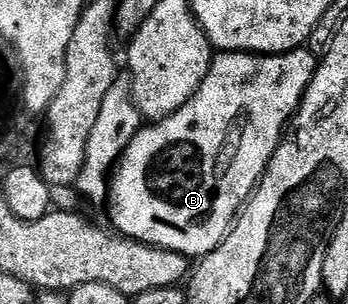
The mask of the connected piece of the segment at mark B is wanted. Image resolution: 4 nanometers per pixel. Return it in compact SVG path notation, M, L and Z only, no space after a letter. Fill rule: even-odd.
M307 48L288 54L220 53L191 99L169 117L144 125L119 155L109 179L110 225L134 242L186 254L191 260L212 254L231 233L235 219L263 179L291 119L303 105L316 65L316 55Z

